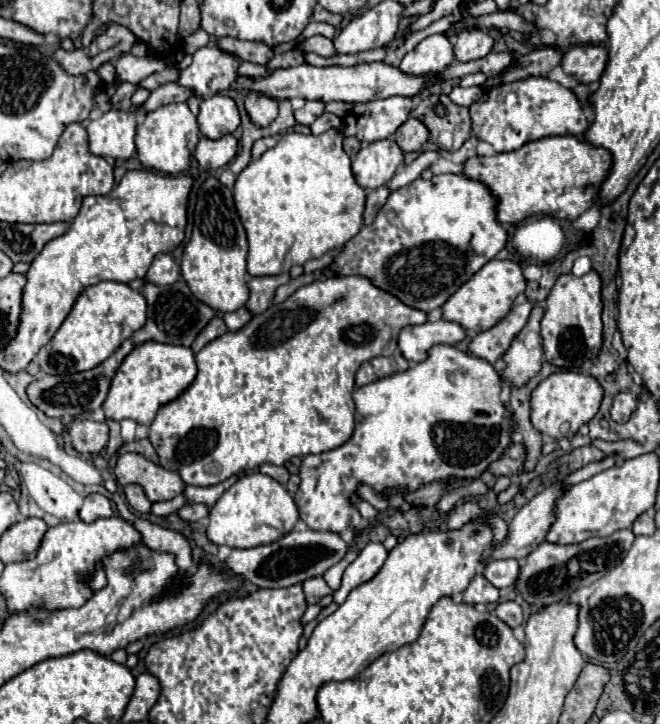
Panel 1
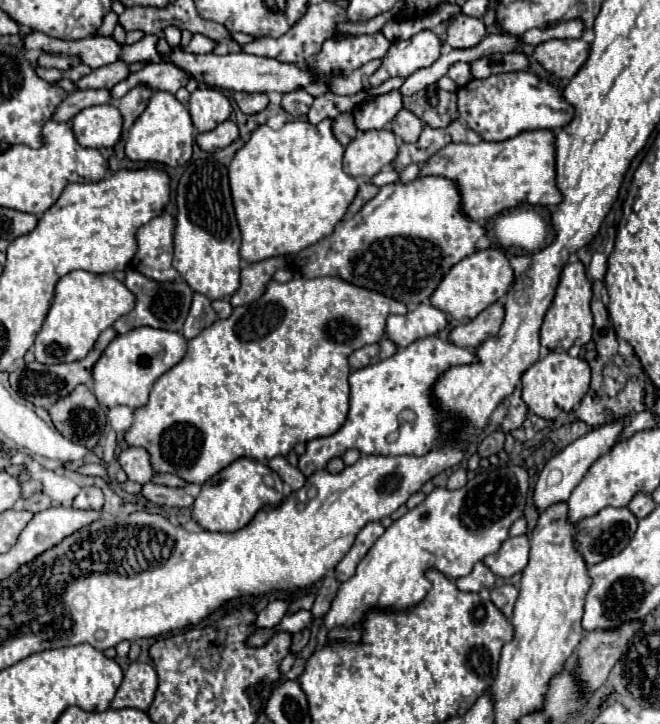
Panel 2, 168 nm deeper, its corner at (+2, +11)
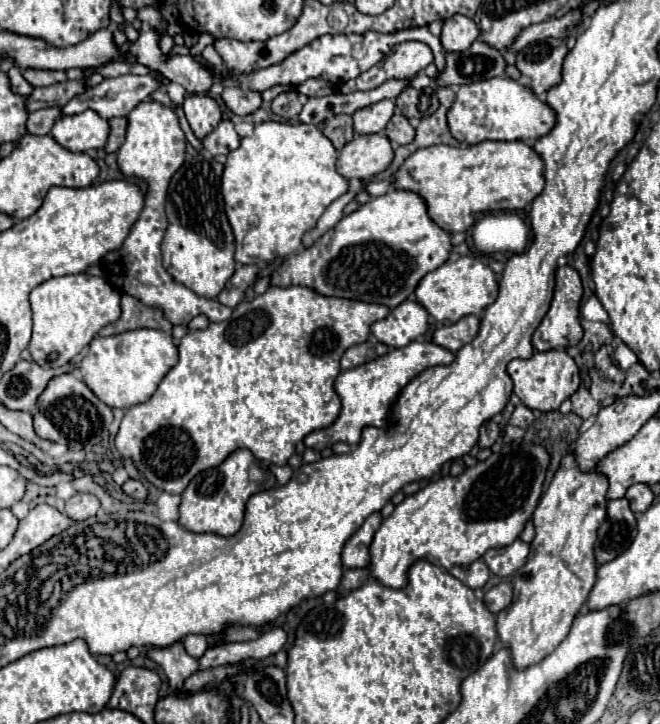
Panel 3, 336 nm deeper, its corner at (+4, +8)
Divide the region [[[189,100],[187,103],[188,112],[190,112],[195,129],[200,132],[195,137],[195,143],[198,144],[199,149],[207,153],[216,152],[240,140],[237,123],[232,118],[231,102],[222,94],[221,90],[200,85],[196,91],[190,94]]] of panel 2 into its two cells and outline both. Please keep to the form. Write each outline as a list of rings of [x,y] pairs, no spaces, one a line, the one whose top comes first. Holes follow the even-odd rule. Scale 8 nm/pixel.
[[[200,85],[190,94],[189,100],[188,112],[195,129],[200,133],[212,131],[223,121],[233,117],[231,102],[217,88]]]
[[[228,118],[212,131],[199,133],[195,137],[195,143],[198,144],[199,149],[207,153],[216,152],[219,149],[223,150],[238,140],[240,140],[238,127],[233,118]]]

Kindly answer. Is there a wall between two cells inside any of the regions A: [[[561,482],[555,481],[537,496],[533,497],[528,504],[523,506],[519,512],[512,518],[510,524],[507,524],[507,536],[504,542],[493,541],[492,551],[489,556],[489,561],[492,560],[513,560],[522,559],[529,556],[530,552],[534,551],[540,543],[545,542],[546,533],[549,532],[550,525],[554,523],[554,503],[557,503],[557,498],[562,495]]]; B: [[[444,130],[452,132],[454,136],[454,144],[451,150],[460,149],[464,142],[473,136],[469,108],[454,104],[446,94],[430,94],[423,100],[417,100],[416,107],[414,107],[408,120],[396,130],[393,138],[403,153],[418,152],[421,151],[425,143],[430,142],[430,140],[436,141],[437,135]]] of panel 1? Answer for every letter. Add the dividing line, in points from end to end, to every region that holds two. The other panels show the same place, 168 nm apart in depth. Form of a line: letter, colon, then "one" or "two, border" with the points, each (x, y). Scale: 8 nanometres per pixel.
A: one
B: two, border (410, 115), (414, 115), (425, 126), (430, 139)

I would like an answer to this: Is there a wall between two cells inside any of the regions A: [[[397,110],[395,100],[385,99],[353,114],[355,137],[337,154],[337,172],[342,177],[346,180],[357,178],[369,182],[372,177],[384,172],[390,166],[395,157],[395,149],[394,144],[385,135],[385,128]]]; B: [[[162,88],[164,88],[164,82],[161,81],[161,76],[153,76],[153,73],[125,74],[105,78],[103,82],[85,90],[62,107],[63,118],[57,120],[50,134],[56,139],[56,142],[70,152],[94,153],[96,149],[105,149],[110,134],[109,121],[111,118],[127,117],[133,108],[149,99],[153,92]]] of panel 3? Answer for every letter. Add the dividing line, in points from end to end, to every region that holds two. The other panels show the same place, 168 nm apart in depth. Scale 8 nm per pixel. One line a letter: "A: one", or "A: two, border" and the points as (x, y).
A: two, border (384, 133), (376, 132), (355, 135)
B: two, border (63, 115), (79, 113), (85, 109), (93, 109), (109, 120)

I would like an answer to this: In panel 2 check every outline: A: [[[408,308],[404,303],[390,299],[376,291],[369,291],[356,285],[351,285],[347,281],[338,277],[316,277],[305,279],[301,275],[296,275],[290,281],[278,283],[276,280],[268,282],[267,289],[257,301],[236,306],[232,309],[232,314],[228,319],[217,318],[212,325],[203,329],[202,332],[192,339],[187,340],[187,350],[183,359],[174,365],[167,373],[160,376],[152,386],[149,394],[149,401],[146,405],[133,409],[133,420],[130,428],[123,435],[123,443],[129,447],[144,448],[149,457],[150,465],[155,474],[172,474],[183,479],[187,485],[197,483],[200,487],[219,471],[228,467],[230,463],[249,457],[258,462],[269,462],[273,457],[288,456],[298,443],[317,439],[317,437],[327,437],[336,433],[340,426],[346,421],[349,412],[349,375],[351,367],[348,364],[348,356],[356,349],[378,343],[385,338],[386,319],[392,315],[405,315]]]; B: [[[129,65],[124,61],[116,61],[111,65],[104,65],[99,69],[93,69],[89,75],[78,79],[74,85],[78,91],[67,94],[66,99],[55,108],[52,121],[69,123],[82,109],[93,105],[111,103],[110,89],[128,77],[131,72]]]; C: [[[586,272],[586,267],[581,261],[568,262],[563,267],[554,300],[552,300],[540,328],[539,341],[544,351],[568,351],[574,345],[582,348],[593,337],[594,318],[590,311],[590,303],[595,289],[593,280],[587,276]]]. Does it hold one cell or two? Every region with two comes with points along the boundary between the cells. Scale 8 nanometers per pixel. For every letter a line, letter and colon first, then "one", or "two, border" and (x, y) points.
A: one
B: two, border (78, 90), (87, 88), (107, 88), (109, 90)
C: one

